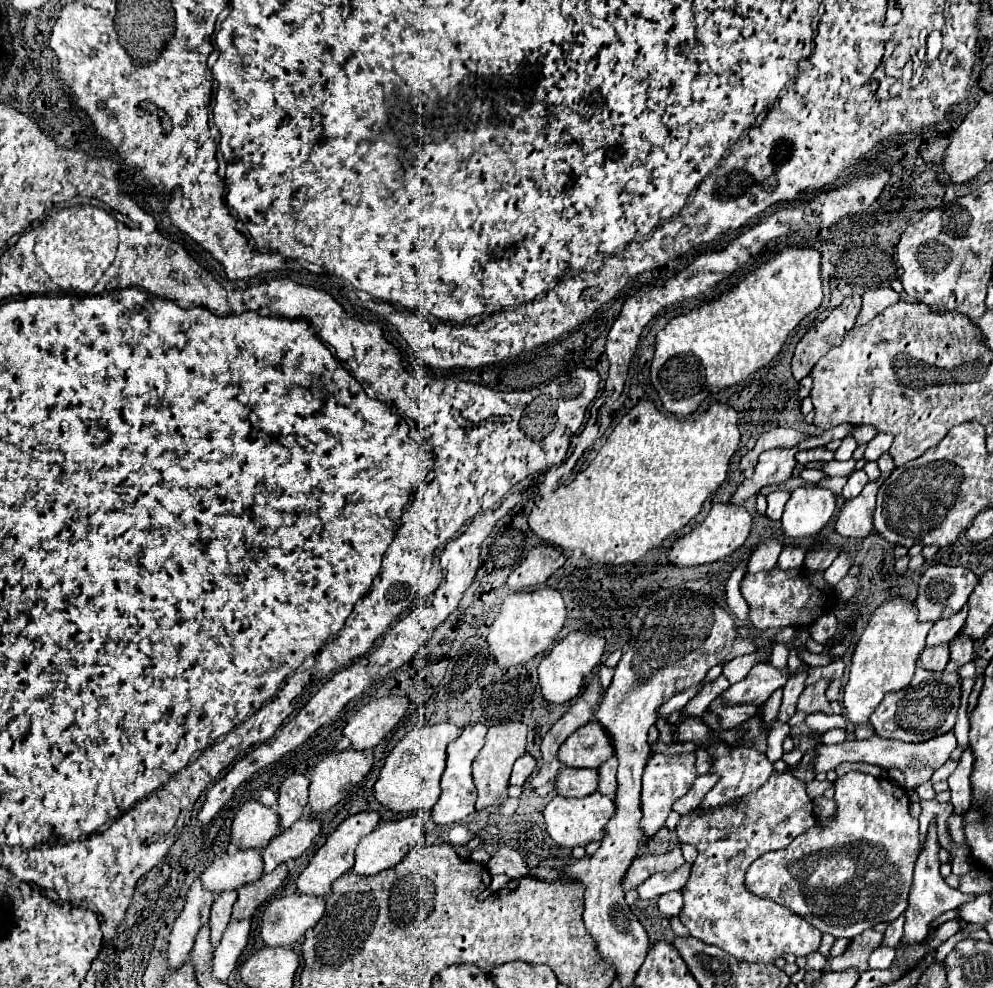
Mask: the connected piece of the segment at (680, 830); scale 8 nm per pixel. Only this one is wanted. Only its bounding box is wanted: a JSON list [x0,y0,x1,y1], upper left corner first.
[676,770,822,964]

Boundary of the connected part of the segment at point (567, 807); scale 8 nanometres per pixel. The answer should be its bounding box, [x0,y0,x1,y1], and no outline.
[542,792,616,848]

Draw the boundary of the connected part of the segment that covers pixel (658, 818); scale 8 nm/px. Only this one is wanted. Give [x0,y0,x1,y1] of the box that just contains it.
[640,752,696,838]

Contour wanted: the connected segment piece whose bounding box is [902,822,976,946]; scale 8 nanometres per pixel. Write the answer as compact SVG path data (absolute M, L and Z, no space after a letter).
M934 822L930 824L930 830L928 830L928 838L926 838L926 846L924 846L924 852L918 856L916 860L916 868L914 868L914 882L912 882L912 888L910 888L910 896L908 896L908 908L904 912L904 936L902 936L902 942L904 946L910 946L910 944L918 944L922 942L926 936L928 936L928 930L932 926L932 922L944 914L946 910L954 910L970 900L974 900L976 896L972 894L962 894L960 890L956 888L950 888L944 878L940 876L938 872L938 836L936 836L936 826Z

